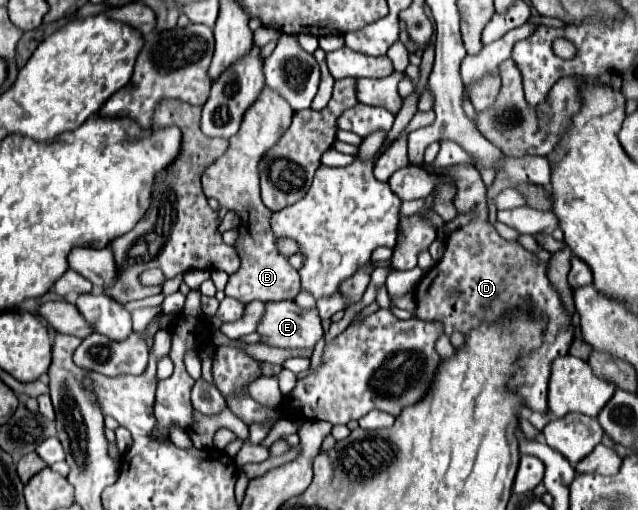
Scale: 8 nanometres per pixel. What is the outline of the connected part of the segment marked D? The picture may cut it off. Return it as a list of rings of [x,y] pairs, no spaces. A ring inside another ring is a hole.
[[[454,164],[446,170],[446,176],[452,178],[456,186],[454,206],[460,214],[472,214],[472,220],[450,232],[444,246],[444,254],[434,268],[430,268],[424,278],[418,282],[416,296],[416,316],[420,320],[434,320],[444,326],[444,332],[450,336],[454,330],[468,334],[472,328],[480,324],[480,320],[496,320],[506,308],[518,308],[526,302],[526,306],[540,306],[546,314],[546,332],[542,346],[528,354],[522,360],[520,376],[514,378],[514,390],[526,400],[530,410],[546,412],[546,390],[550,380],[552,360],[558,356],[566,356],[574,338],[572,320],[566,314],[558,292],[552,288],[546,276],[546,262],[538,264],[534,254],[524,250],[518,242],[504,240],[494,226],[488,222],[488,204],[486,204],[486,186],[480,178],[480,172],[472,164]],[[466,286],[466,294],[464,288]]]

